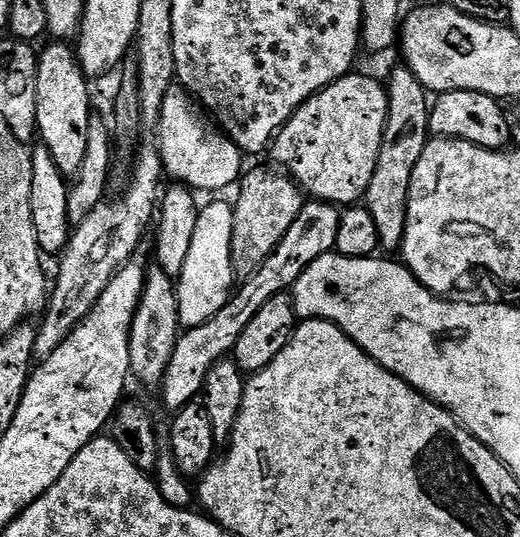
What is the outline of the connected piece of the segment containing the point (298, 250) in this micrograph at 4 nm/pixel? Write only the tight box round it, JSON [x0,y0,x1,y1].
[160,198,339,410]

